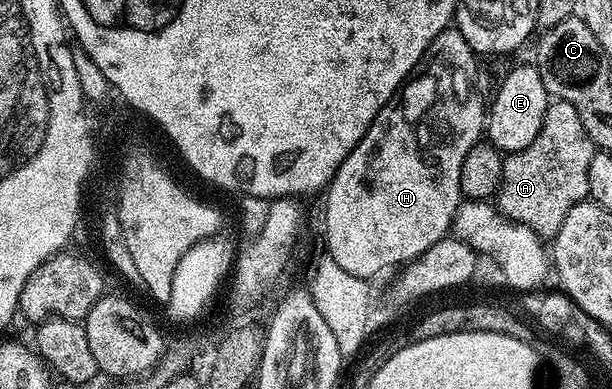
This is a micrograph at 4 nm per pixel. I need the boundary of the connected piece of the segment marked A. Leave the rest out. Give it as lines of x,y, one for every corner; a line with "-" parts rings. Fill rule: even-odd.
549,101
536,139
517,154
509,154
503,159
495,205
504,217
517,226
528,226
541,240
555,238
558,228
562,228
562,220
566,220
566,212
588,198
590,160
596,152
574,105

